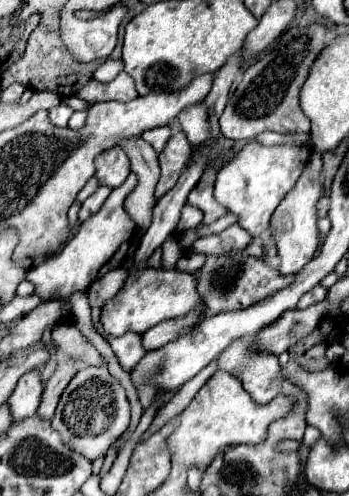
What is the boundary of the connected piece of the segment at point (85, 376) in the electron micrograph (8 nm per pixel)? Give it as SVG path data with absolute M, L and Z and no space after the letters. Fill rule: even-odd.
M104 365L80 369L64 389L58 409L52 417L52 427L60 433L62 443L76 453L88 457L88 461L92 463L96 459L106 457L106 451L128 429L128 425L130 403L126 399L126 391L120 381L108 373Z

